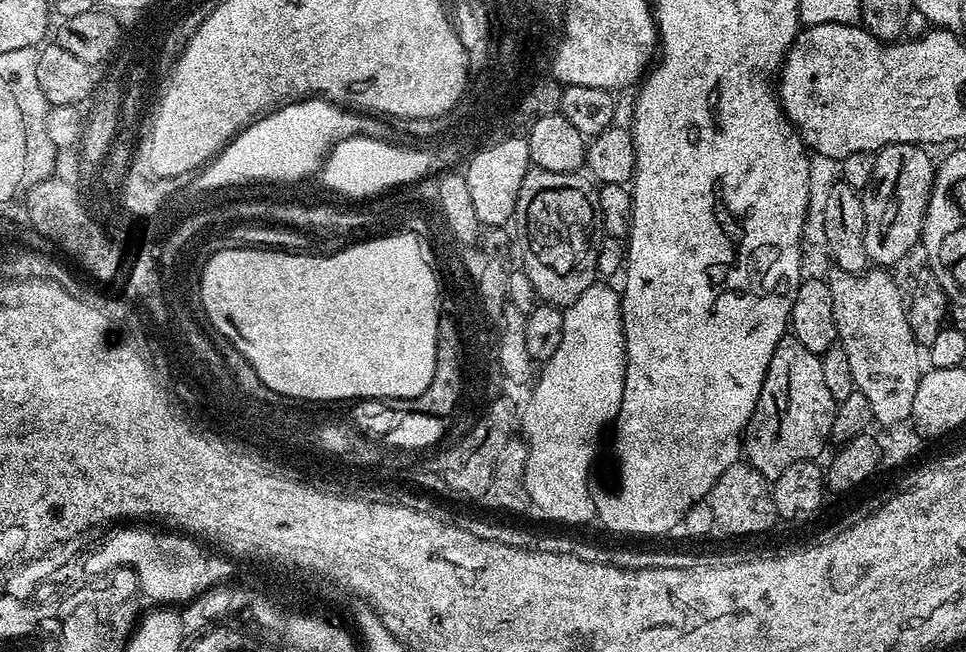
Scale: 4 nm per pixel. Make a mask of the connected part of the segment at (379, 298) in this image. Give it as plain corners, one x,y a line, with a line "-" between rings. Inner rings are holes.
401,235
393,240
384,241
380,240
380,243
365,243
364,248
356,249
351,247
349,251
343,251
342,254
336,256
335,259
301,259
295,260
291,257
283,256
283,254
266,254
263,247
257,246
255,248
238,248
235,246
229,246
224,248
221,252
213,254
209,260
203,261
205,268
205,278
202,279
202,286
205,288
205,295
208,298
208,305
212,311
212,318
207,323
211,325
213,329
221,332
229,341
227,342
231,347
236,348
248,360
250,366
259,366
260,375
258,378
265,384
269,390
276,393
281,393
283,397
291,398
293,396
296,400
352,400
355,396
392,396
396,400
411,400
412,397
422,394
422,390
426,390
426,386
430,386
430,378
434,374
434,362
436,361
436,331
440,325
440,297
442,295
442,288
437,284
437,279
432,271
430,265
426,264
426,259
422,258
422,250
420,249
421,241
416,238
415,235

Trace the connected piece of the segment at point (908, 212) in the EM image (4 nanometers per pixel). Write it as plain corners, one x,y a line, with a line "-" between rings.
888,144
888,145
886,145
886,147
879,149
879,151
877,151
875,153
876,165
874,166
874,178
872,179
872,181
870,181
870,183
868,183
868,186
874,186
873,180
884,180
884,184
882,184
882,186
886,186
886,180
888,180
888,178
890,178
890,186
894,186
894,182
900,183
901,186
908,186
908,183
910,183
912,180
912,200
907,200
907,198
892,198
892,200
890,200
890,208
888,208
888,210
892,210
892,212
864,212
864,241
866,242
866,254
868,255
869,261
871,261
871,263
873,265
888,266
888,265
884,265
884,264
896,264
899,262
900,259
903,258
904,255
907,254
908,251
911,250
912,247
915,246
915,244
917,247
917,245
919,245
921,243
922,237
924,235
924,215
926,214
926,210
928,209
928,199
930,198
930,194
932,193
932,179
934,179
936,176
936,168
934,167
934,160
933,160
933,164
932,164
931,158
928,157
927,154
924,152
927,152
927,151
925,151
925,149
923,147
921,147
921,145
919,145
919,144

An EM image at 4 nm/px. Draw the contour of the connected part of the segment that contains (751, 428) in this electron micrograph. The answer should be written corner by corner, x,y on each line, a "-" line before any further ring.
786,334
778,342
770,358
770,366
764,375
756,409
752,412
752,417
748,419
748,427
744,430
742,452
747,463
752,464
754,470
761,472
771,482
779,478
782,470
786,470
786,466
794,466
794,462
816,460
819,452
824,448
824,443
829,443
837,403
834,398
830,398
830,390
822,375
820,356
806,350
806,346
798,342
798,338

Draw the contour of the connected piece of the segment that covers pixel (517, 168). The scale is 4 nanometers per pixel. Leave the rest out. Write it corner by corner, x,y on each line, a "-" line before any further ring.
523,135
511,136
507,140
473,153
468,162
468,169
463,175
470,186
474,214
478,214
484,228
505,227
516,215
516,203
518,194
522,190
522,178
526,178
530,167
527,139

